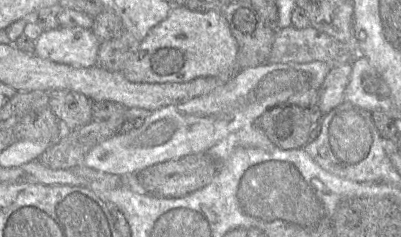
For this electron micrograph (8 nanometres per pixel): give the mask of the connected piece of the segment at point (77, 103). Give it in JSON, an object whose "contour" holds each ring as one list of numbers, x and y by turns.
{"contour":[[75,91,49,92,48,107,60,120,64,130,74,130,92,121,92,103,88,97]]}

